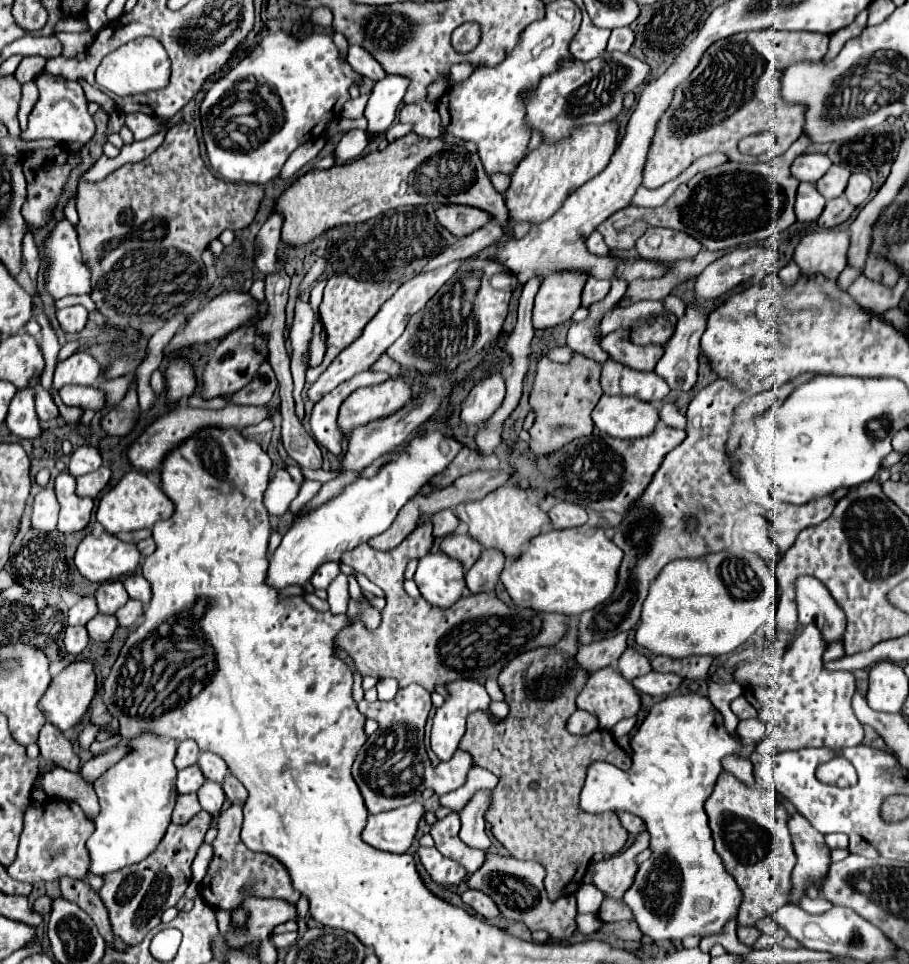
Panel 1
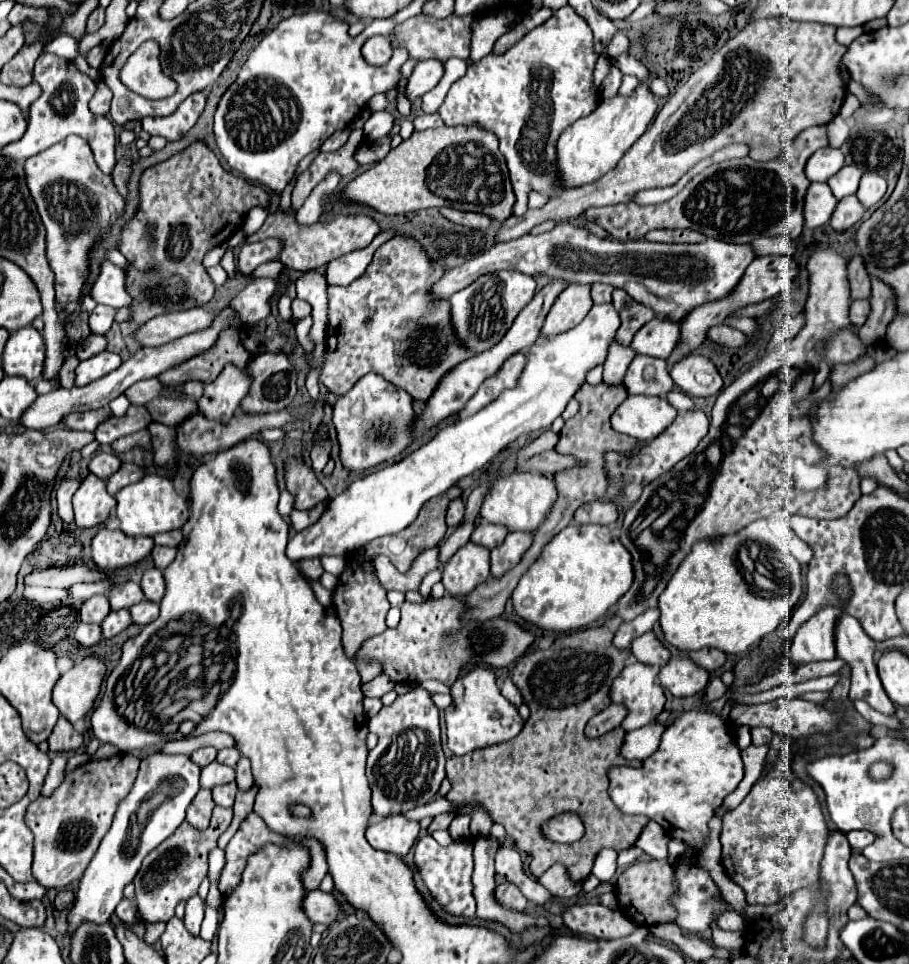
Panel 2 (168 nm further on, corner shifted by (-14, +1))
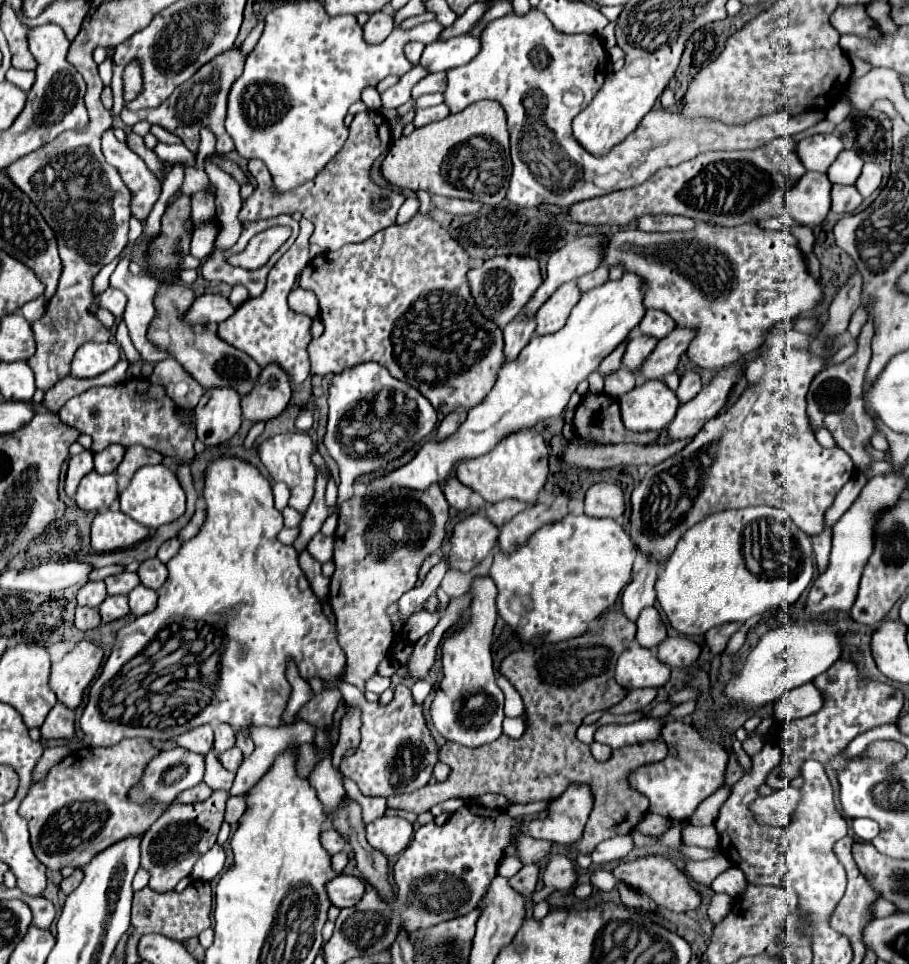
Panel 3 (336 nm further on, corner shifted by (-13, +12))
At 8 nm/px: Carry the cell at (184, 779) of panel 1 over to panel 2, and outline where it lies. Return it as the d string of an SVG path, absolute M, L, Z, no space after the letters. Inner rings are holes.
M211 762L209 766L205 766L201 770L201 788L207 788L211 790L213 786L219 786L219 784L227 784L235 778L235 770L233 768L227 768L219 762Z

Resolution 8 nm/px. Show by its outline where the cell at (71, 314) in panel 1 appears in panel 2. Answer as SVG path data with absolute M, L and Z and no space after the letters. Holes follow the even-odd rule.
M97 304L95 310L89 314L91 332L93 334L105 334L111 328L111 324L113 324L113 316L115 316L115 308Z

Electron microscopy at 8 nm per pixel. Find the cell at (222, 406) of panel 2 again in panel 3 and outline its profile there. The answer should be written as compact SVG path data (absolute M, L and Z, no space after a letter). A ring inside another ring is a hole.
M208 389L196 411L198 441L208 447L222 445L240 429L240 397L234 389Z

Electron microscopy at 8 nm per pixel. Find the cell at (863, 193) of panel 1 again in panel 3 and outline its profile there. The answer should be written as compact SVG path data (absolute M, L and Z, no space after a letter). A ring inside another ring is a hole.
M864 163L862 175L860 175L858 181L856 181L856 189L860 191L862 197L870 197L870 195L878 189L880 181L882 181L882 171L880 171L880 167L874 165L874 163Z

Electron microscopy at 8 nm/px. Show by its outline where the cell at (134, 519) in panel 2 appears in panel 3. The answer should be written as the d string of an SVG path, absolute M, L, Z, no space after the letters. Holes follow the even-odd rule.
M150 465L150 467L138 469L136 475L132 477L130 485L120 493L120 509L134 521L138 521L150 529L158 529L160 525L172 523L184 515L186 495L178 483L176 475L168 467Z

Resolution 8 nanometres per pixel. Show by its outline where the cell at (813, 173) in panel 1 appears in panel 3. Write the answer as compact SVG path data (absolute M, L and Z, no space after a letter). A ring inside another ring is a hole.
M812 135L796 145L796 155L808 171L826 173L842 149L844 145L836 135Z

